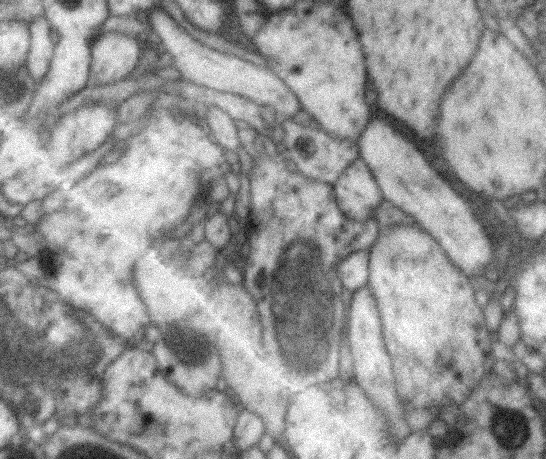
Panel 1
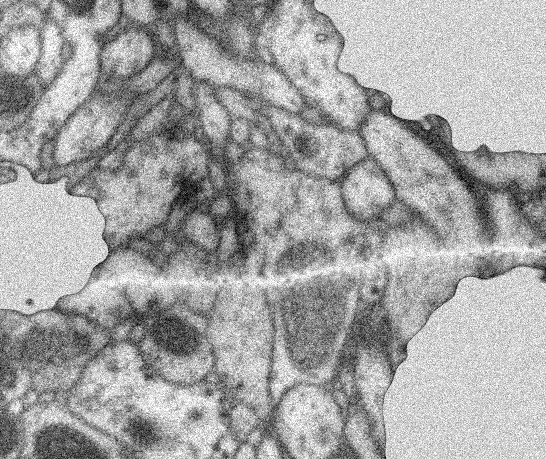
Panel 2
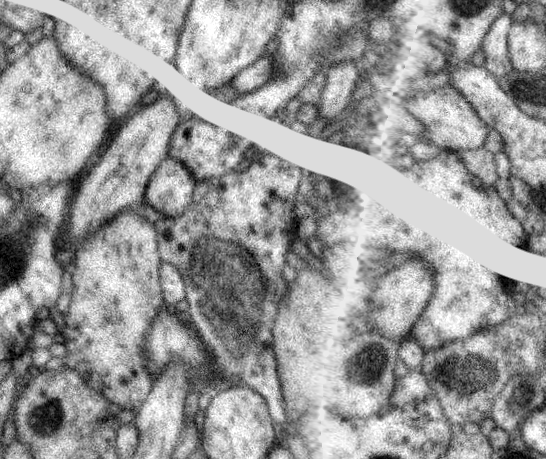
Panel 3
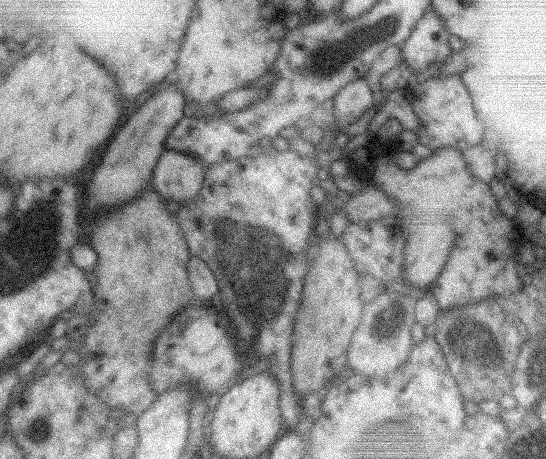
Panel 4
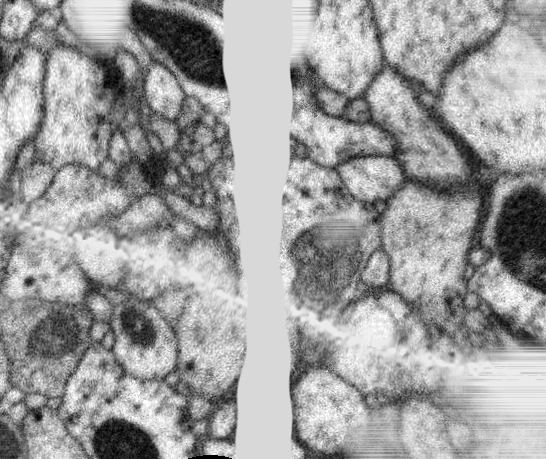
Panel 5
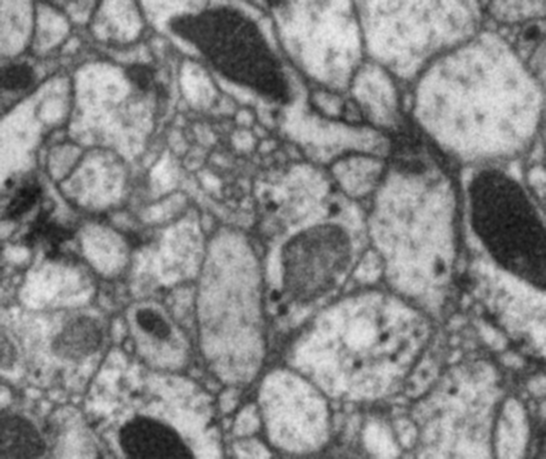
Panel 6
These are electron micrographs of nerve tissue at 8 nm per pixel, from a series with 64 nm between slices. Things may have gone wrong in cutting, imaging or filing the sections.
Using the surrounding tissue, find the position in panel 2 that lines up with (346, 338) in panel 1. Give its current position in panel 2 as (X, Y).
(354, 345)

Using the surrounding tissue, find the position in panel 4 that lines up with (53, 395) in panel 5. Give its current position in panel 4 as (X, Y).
(473, 399)

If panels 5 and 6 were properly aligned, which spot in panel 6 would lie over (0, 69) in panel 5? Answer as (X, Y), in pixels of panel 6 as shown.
(31, 84)

